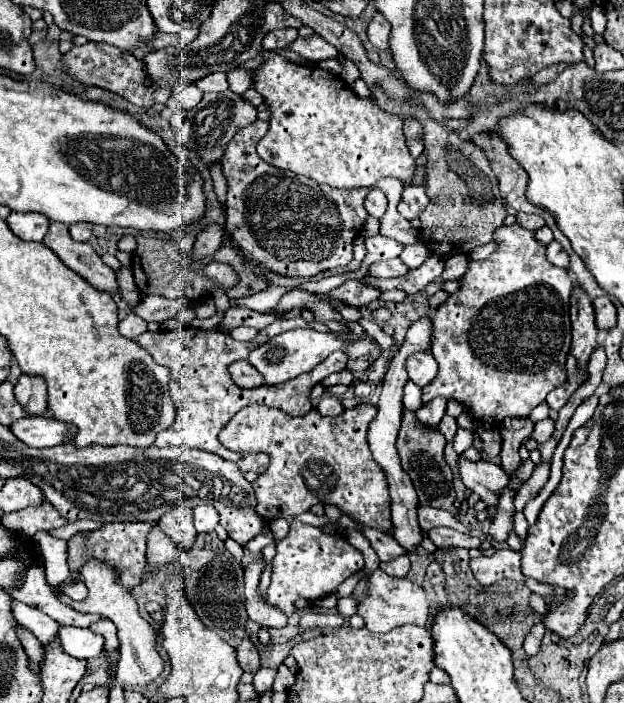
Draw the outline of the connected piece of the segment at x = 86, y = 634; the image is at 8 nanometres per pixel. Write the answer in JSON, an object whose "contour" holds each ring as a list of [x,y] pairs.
{"contour":[[[62,626],[58,634],[64,652],[76,660],[94,660],[104,650],[104,638],[88,628]]]}

